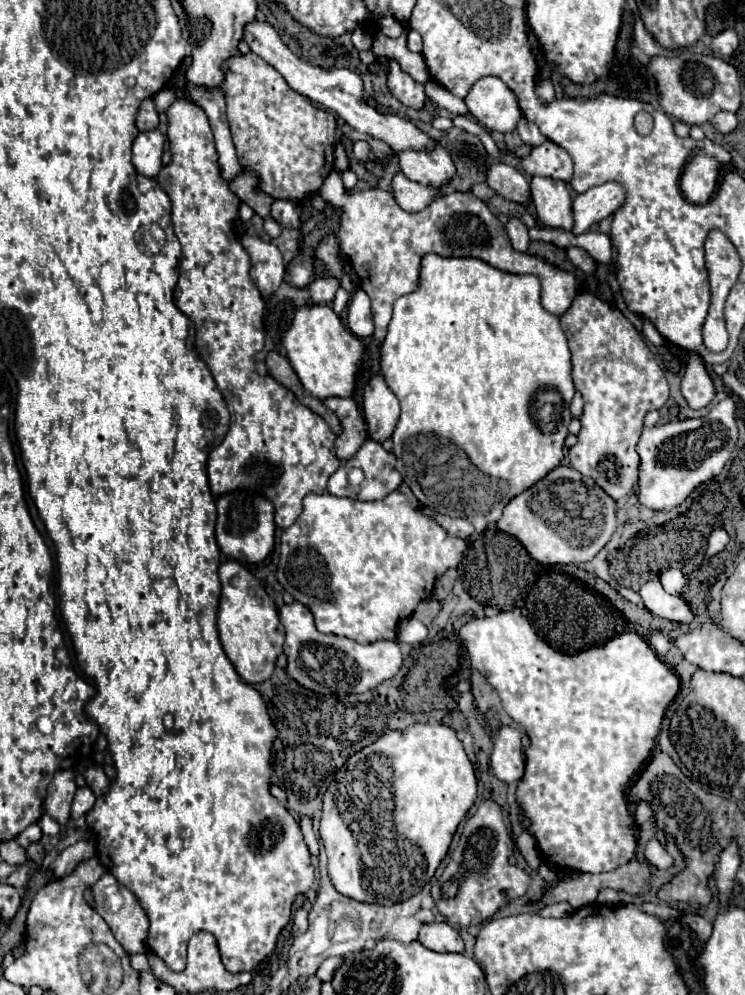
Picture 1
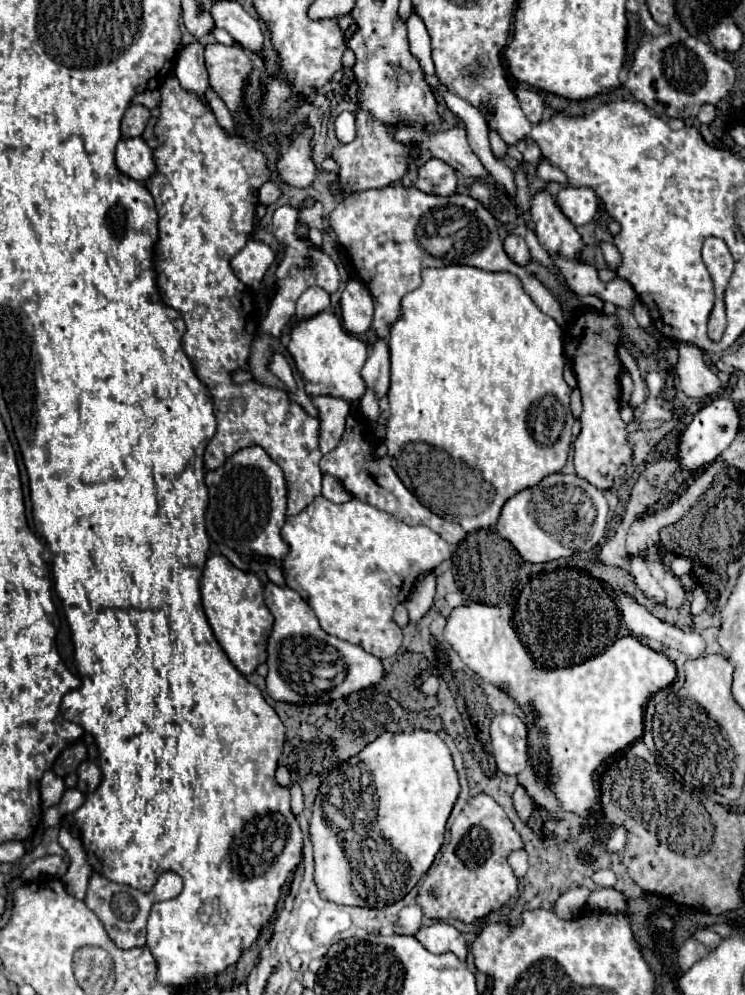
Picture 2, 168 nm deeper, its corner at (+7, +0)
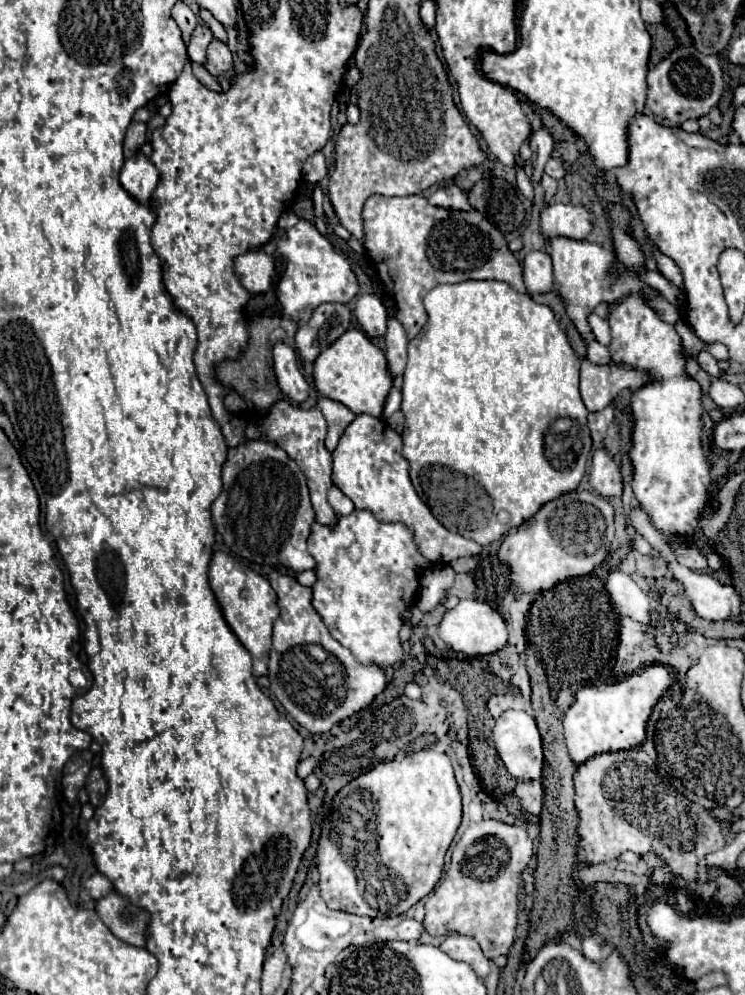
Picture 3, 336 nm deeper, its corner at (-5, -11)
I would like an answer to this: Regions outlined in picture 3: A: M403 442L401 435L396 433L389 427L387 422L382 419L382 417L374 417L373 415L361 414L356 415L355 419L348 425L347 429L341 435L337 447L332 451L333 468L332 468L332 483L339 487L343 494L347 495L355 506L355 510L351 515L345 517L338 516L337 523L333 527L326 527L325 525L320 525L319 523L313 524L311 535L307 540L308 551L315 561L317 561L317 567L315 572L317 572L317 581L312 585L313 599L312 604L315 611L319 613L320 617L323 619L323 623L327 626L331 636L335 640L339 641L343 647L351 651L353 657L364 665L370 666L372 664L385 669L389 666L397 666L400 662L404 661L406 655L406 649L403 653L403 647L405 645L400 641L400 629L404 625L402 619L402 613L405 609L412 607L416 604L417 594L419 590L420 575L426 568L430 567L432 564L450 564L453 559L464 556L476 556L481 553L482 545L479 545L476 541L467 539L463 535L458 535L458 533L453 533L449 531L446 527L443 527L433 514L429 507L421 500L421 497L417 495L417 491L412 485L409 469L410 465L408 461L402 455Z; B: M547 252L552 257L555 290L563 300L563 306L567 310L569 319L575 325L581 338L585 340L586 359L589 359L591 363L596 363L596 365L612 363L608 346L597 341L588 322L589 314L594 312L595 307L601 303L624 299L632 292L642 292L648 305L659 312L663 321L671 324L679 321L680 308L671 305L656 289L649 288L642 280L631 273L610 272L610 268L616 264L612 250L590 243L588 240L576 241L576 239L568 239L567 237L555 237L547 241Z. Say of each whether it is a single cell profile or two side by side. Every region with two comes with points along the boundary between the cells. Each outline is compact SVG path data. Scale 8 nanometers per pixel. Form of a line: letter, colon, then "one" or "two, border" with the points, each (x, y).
A: two, border (355, 510), (368, 510), (381, 522), (401, 522), (412, 533), (418, 551), (431, 564)
B: one

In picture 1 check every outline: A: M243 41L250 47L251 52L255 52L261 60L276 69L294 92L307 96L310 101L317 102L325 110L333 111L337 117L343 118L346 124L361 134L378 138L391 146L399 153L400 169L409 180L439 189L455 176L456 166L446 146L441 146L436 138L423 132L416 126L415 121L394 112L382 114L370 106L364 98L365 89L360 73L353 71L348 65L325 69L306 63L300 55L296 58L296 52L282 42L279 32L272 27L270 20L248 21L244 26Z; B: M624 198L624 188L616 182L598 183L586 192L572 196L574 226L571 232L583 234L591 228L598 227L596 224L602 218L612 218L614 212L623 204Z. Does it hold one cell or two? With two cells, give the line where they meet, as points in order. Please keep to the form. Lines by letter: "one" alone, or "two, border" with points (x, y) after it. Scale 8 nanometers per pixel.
A: two, border (440, 145), (435, 146), (429, 151), (405, 149), (399, 153)
B: one

